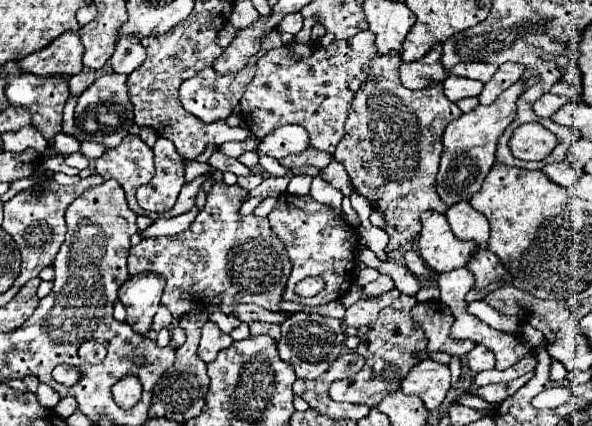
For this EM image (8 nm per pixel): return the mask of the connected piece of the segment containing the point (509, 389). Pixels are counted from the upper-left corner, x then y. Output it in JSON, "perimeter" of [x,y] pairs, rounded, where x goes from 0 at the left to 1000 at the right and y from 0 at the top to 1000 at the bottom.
{"perimeter":[[[900,873],[880,883],[880,887],[867,892],[867,897],[856,897],[856,901],[826,901],[826,906],[809,911],[802,925],[806,925],[809,934],[816,934],[819,944],[850,944],[853,934],[867,930],[897,883],[900,883]]]}

